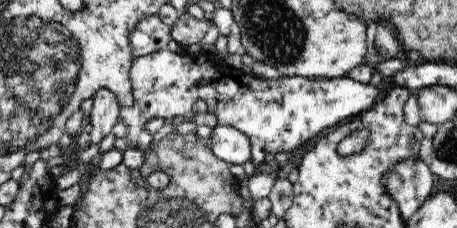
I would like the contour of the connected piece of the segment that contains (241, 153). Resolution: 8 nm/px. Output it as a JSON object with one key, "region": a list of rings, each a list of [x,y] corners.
{"region":[[[216,125],[210,140],[214,155],[230,165],[244,164],[251,160],[250,140],[234,127]]]}

